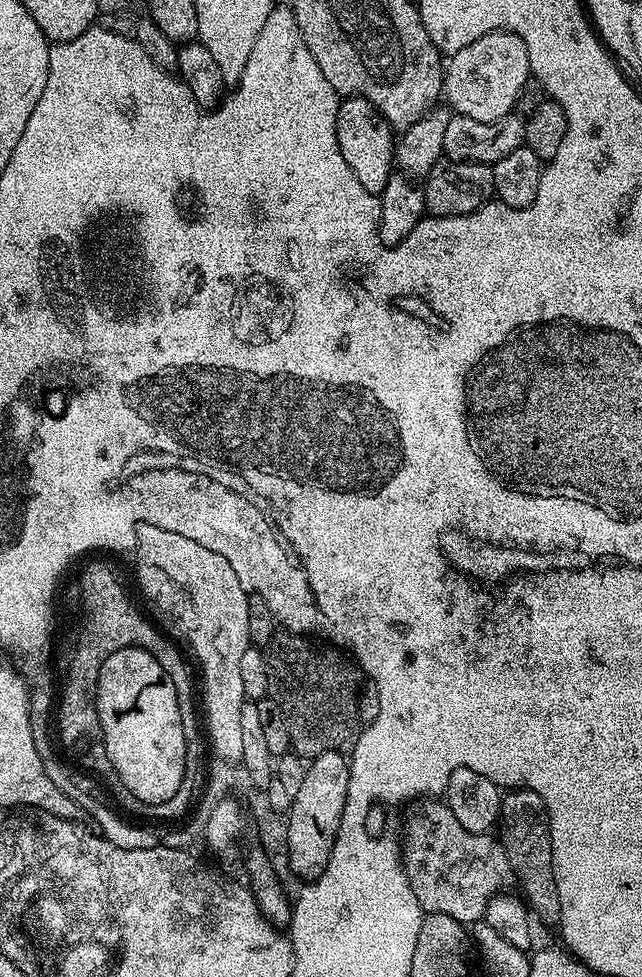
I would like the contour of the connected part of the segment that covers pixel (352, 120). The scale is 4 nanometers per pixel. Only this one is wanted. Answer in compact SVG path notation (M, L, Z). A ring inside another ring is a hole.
M345 96L340 100L338 114L334 118L334 131L338 138L340 156L346 158L346 166L354 170L354 178L358 178L358 182L362 182L366 190L377 194L383 192L386 182L394 175L394 129L386 117L373 104L366 102L366 98Z

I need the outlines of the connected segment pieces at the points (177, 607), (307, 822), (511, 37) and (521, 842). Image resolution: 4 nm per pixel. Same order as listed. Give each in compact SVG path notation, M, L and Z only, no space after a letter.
M137 524L134 528L134 553L136 552L136 580L140 588L165 612L176 619L178 627L184 631L200 668L204 671L204 706L202 702L202 720L208 723L206 740L212 743L217 761L240 764L242 758L242 706L246 697L242 690L242 678L239 676L242 654L250 647L248 638L249 593L242 586L238 574L230 570L230 562L206 546L198 546L194 538L182 538L180 532L162 530L157 524Z
M318 754L311 757L305 770L302 786L298 786L298 794L292 798L292 806L286 813L288 823L288 849L286 861L292 867L296 876L301 876L301 881L311 882L326 870L326 862L330 862L330 854L334 850L334 842L338 834L338 826L342 822L342 810L346 806L346 786L348 777L345 776L342 761L335 754Z
M487 32L453 53L449 60L444 71L443 97L457 115L478 122L497 121L509 115L522 86L531 77L526 44L514 32Z
M517 788L503 793L500 802L498 839L504 847L508 867L514 880L520 883L519 891L526 901L531 915L544 924L559 925L562 902L558 902L558 886L554 882L554 862L552 861L552 835L548 811L529 788Z

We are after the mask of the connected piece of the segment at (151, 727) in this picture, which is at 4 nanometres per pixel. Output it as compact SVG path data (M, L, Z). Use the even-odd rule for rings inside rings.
M173 683L164 688L150 688L150 692L142 692L134 698L134 706L128 706L128 728L120 728L120 758L116 773L122 778L122 786L126 786L134 798L146 804L168 802L182 786L186 750L182 714Z

